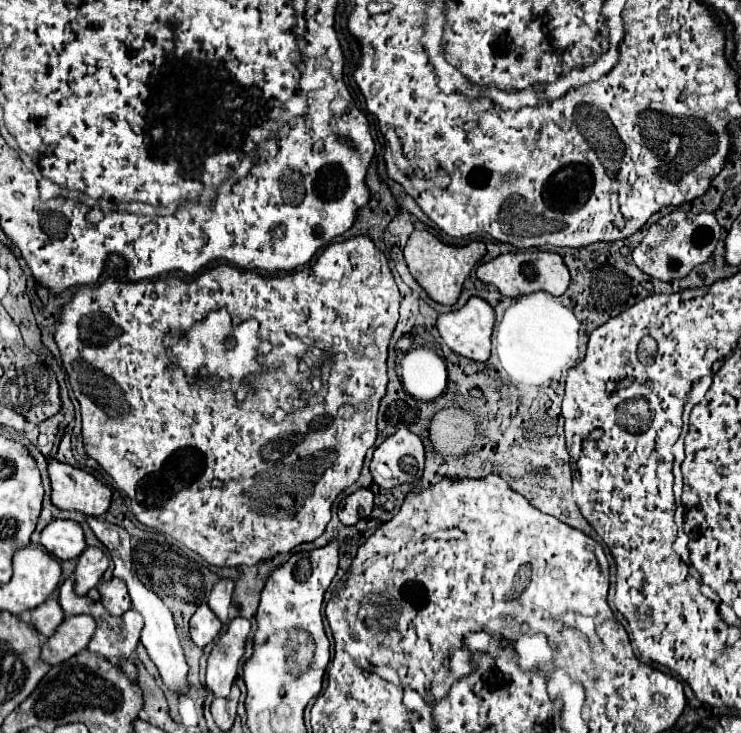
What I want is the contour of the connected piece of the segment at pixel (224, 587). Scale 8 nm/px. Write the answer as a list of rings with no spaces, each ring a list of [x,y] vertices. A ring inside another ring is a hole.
[[[221,578],[213,590],[211,590],[211,596],[209,596],[209,606],[211,610],[219,616],[219,620],[225,624],[227,622],[227,610],[229,610],[229,604],[231,604],[231,596],[233,596],[233,582],[229,578]]]

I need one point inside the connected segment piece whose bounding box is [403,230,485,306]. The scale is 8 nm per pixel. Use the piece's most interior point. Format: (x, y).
(440, 270)

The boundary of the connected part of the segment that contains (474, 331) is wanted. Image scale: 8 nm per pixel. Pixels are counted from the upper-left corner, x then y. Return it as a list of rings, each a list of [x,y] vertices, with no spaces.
[[[473,296],[461,310],[441,314],[437,320],[437,330],[455,354],[475,362],[485,362],[491,352],[493,324],[493,308],[483,298]]]

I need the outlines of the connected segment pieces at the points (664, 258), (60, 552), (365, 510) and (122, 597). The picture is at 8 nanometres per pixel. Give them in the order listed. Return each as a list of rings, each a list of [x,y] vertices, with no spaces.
[[[675,210],[667,216],[663,216],[659,222],[649,226],[647,236],[641,240],[641,244],[633,250],[633,260],[641,272],[645,272],[649,278],[671,282],[685,278],[695,266],[709,260],[713,254],[717,242],[719,242],[721,226],[717,224],[715,216],[709,212],[691,214],[683,210]]]
[[[51,520],[41,532],[41,544],[59,560],[79,558],[87,548],[83,528],[73,520]]]
[[[359,488],[339,504],[339,520],[345,526],[355,526],[359,520],[369,518],[373,510],[373,492],[369,488]]]
[[[111,578],[111,580],[103,580],[99,584],[99,594],[101,594],[101,602],[103,606],[113,614],[113,616],[121,616],[123,612],[127,612],[131,608],[131,598],[127,594],[127,586],[123,580],[119,578]]]

